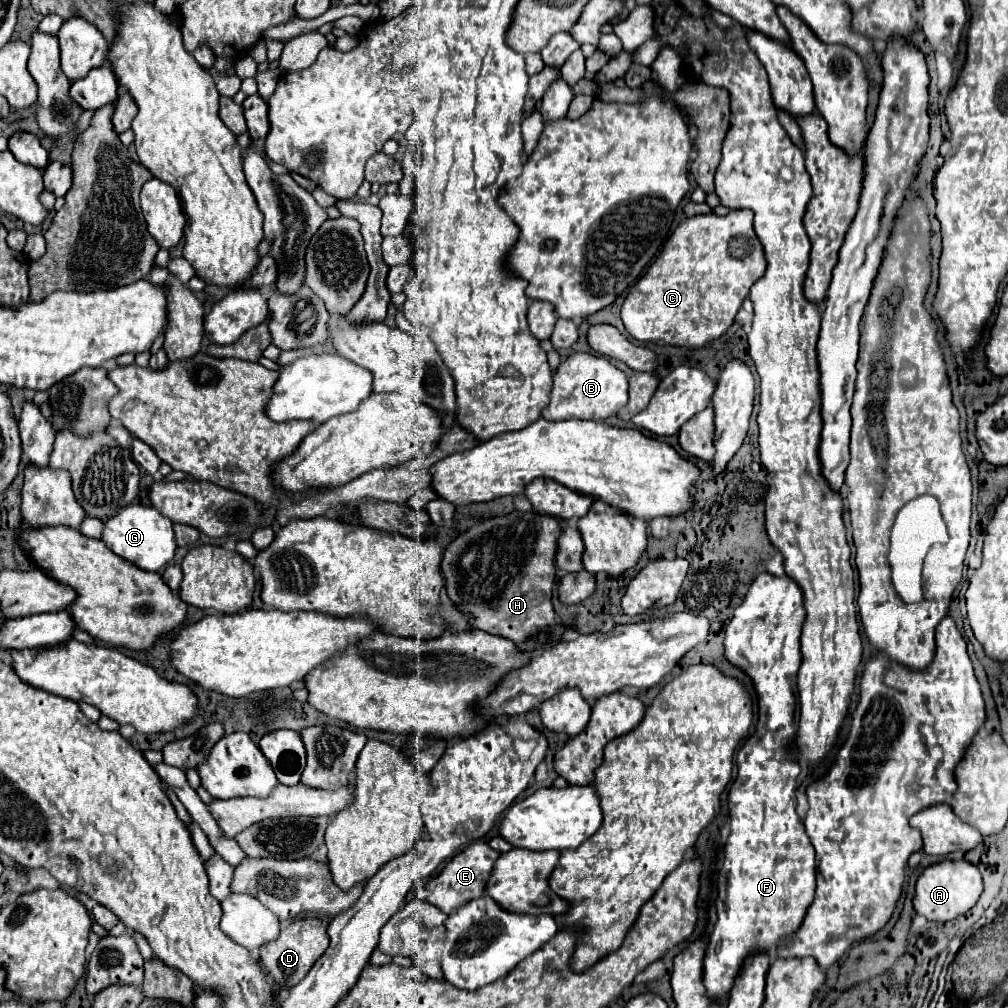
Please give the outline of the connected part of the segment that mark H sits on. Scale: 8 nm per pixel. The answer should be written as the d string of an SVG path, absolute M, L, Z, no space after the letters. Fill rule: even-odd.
M534 510L498 514L472 526L444 550L442 572L450 600L476 616L474 628L500 634L522 648L540 634L546 634L542 648L558 644L566 632L566 628L556 622L552 608L552 586L556 578L554 556L560 534L562 518L544 516Z

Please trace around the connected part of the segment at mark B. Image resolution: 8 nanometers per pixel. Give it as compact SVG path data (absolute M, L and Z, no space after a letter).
M574 352L554 372L554 386L550 392L548 406L542 410L546 420L606 420L616 416L618 410L628 402L628 376L616 368L608 358Z

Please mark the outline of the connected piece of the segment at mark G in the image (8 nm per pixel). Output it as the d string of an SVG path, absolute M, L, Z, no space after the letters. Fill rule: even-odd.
M130 504L116 516L108 518L102 540L114 554L122 556L124 560L136 564L142 570L154 570L154 572L166 566L174 558L178 548L172 520L166 516L160 516L156 508L144 506L144 504Z

